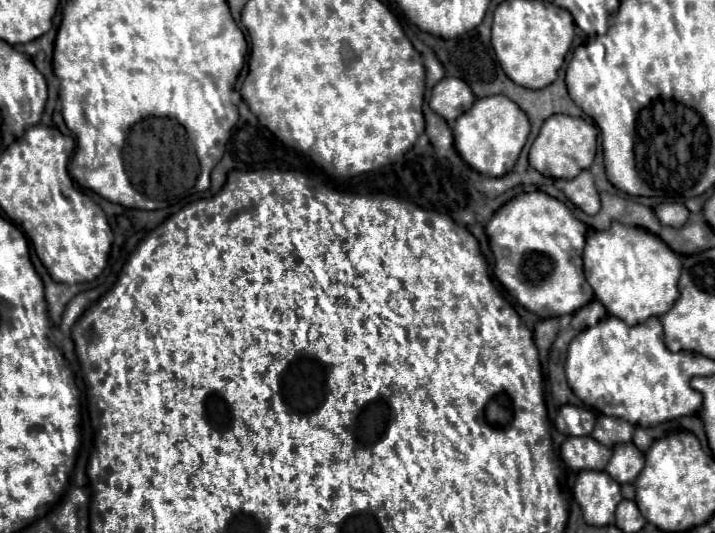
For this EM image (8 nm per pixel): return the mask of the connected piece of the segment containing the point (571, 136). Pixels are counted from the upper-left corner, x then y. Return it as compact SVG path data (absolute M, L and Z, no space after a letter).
M559 113L559 115L551 115L543 123L537 139L531 145L529 165L545 177L575 179L575 175L579 175L579 171L589 169L593 165L595 151L597 151L597 127L587 123L581 117L571 117L571 115Z

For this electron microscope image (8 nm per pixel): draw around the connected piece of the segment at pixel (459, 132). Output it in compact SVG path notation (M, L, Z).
M491 95L477 99L471 107L471 111L463 113L455 127L455 147L459 155L481 175L487 177L501 177L513 169L513 165L519 159L519 153L527 141L531 123L529 117L505 95Z

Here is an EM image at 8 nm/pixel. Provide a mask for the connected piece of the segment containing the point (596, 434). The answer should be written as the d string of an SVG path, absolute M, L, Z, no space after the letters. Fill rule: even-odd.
M601 415L597 419L597 425L595 425L595 431L591 433L591 437L607 447L613 447L619 443L629 443L633 437L633 429L635 427L631 423L627 423L625 419Z

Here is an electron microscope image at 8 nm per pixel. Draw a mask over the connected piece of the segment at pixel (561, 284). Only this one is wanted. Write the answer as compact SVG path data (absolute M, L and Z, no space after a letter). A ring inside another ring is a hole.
M543 191L519 193L501 209L495 211L491 221L485 225L485 231L489 235L489 245L495 255L495 267L493 267L495 277L525 309L537 313L543 319L549 319L575 313L593 299L593 291L583 275L583 261L581 261L587 225L575 219L569 207L559 199Z

